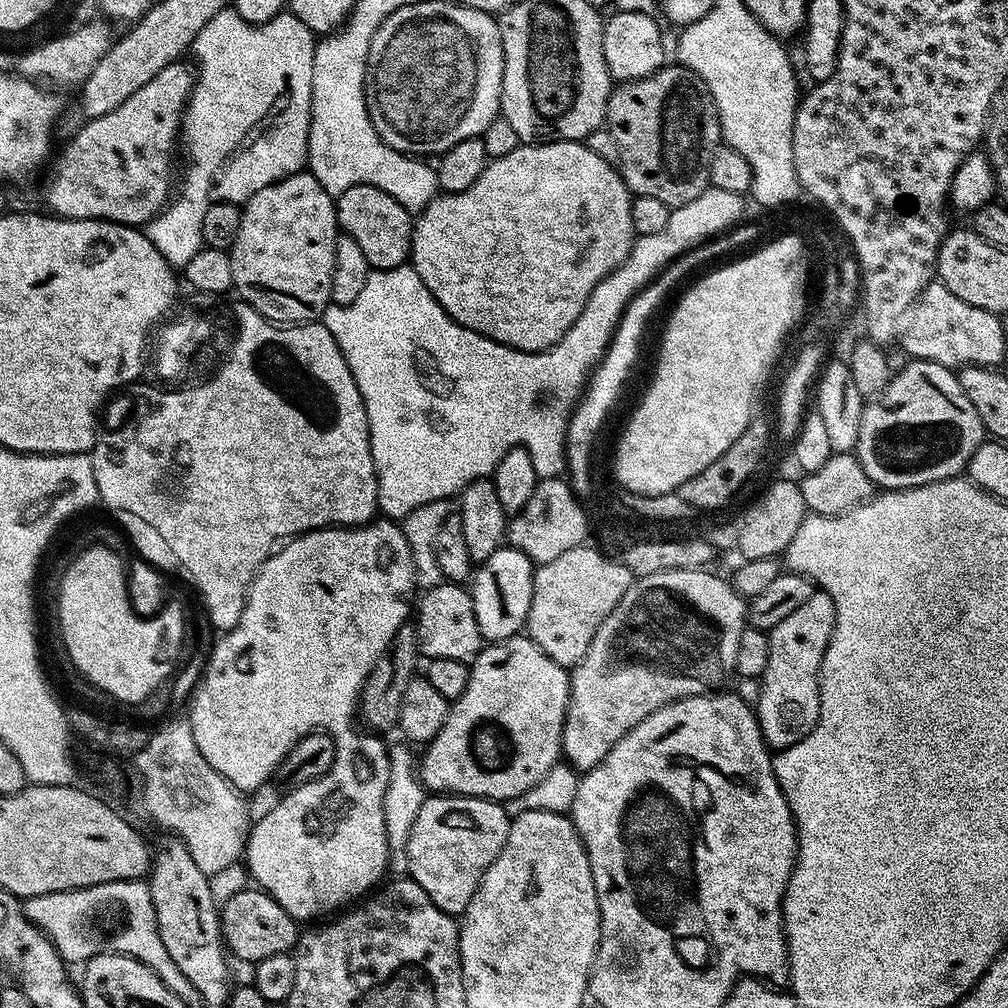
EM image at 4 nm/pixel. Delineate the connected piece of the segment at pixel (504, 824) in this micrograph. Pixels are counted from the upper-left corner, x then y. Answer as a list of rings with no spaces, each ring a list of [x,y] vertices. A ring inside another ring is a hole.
[[[432,794],[422,803],[412,818],[412,824],[406,833],[406,851],[408,853],[407,875],[449,916],[459,917],[466,910],[474,890],[478,890],[480,879],[486,870],[498,858],[506,842],[510,816],[504,813],[505,805],[495,800],[486,800],[482,796],[454,796],[451,794]]]

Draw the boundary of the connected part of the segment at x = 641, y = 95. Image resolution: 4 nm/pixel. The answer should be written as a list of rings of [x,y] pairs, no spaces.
[[[665,66],[641,80],[620,82],[608,95],[604,124],[618,144],[618,171],[632,196],[659,198],[668,208],[694,202],[710,186],[710,158],[722,143],[716,103],[689,68]]]

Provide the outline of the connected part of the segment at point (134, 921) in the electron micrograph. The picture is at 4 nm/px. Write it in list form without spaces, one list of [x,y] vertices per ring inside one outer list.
[[[115,880],[88,888],[30,896],[23,901],[23,905],[24,912],[32,920],[32,924],[47,933],[59,956],[70,966],[76,963],[76,965],[83,964],[89,957],[96,954],[98,946],[95,946],[90,934],[94,928],[94,916],[97,912],[114,906],[124,908],[126,925],[115,936],[113,949],[150,966],[180,996],[188,998],[195,993],[193,984],[182,974],[168,955],[166,948],[162,946],[161,935],[158,934],[157,928],[157,914],[147,883]]]

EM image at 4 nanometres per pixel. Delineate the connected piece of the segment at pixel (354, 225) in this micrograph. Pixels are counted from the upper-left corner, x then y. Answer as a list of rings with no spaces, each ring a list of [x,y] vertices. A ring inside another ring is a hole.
[[[359,184],[358,186],[350,186],[350,190],[346,190],[341,196],[335,197],[334,203],[339,231],[343,235],[354,238],[354,242],[358,242],[362,254],[366,254],[369,269],[397,268],[400,264],[409,263],[412,251],[414,216],[413,213],[405,210],[401,204],[394,202],[394,198],[390,198],[390,194],[386,194],[369,184]]]

